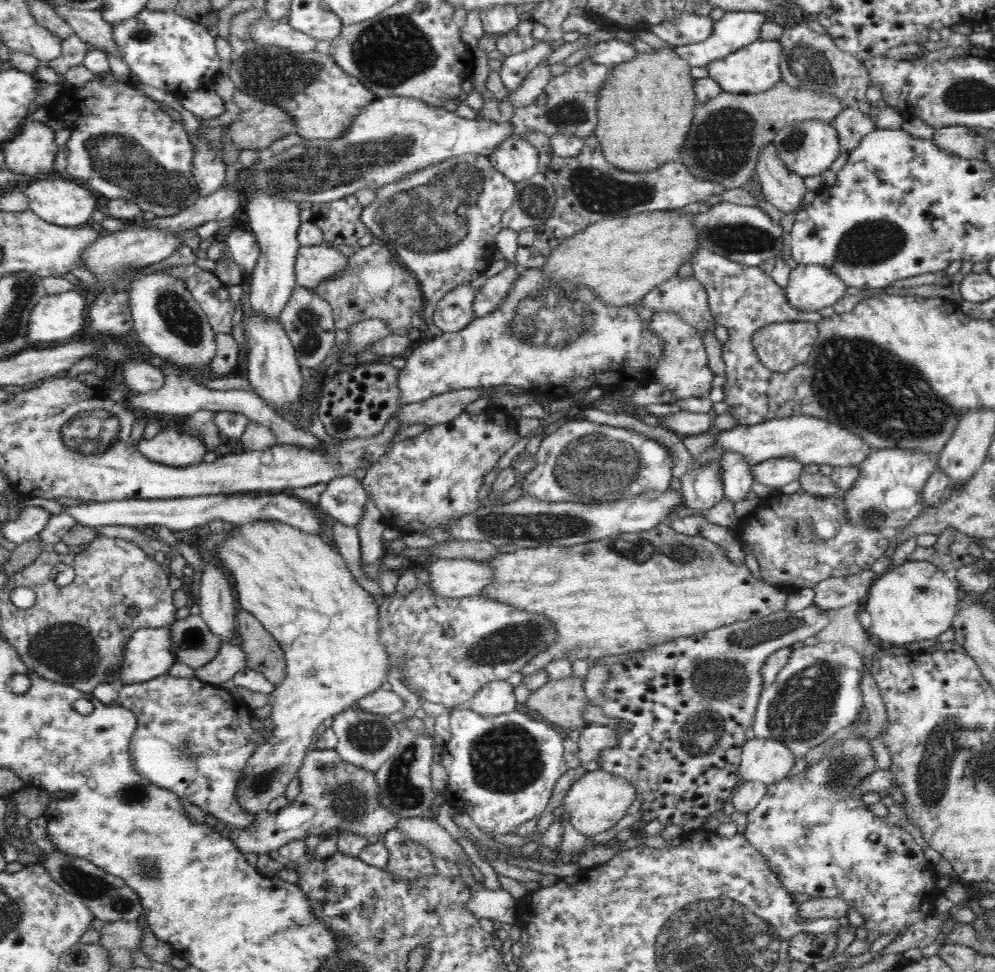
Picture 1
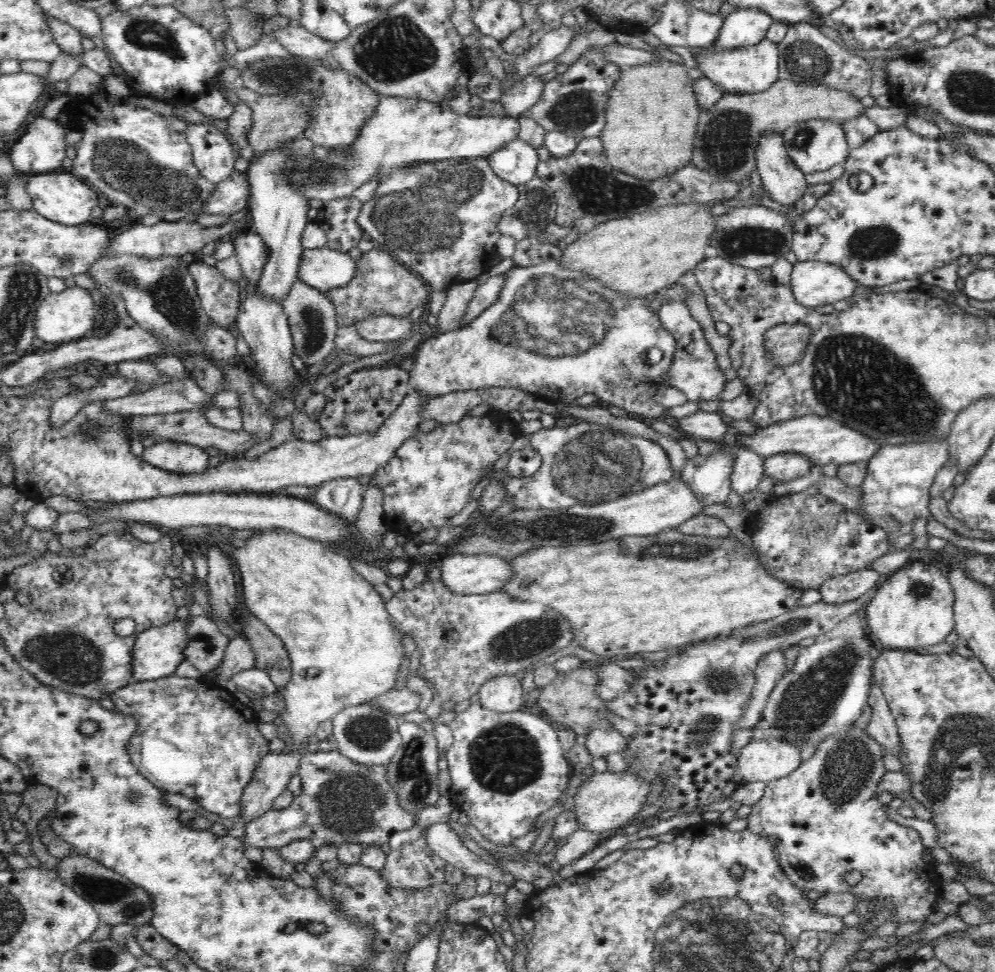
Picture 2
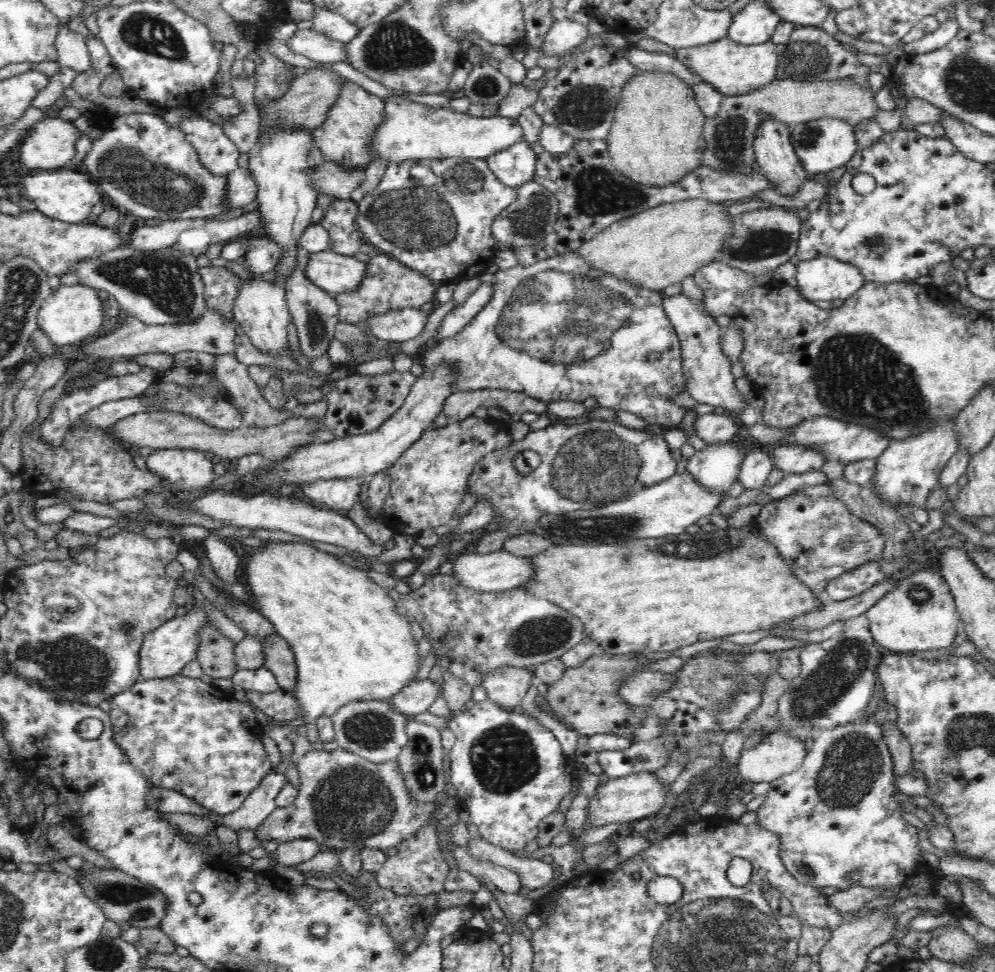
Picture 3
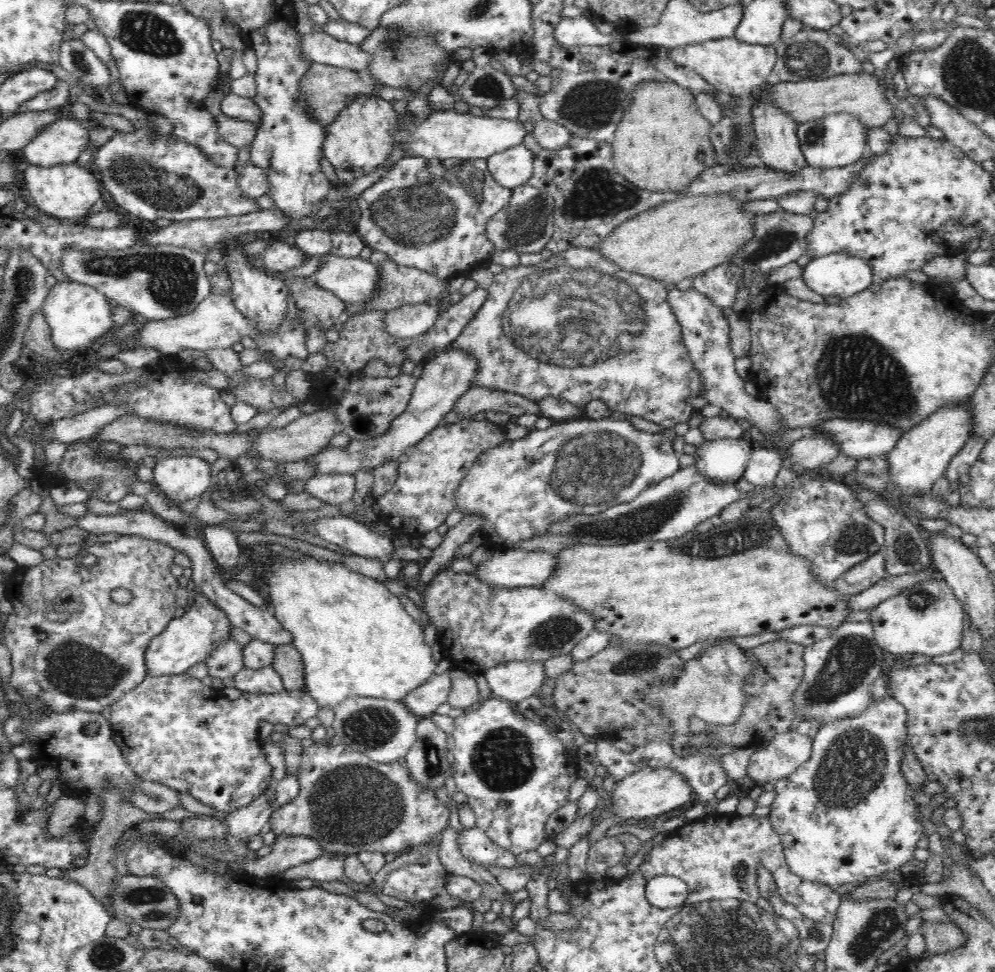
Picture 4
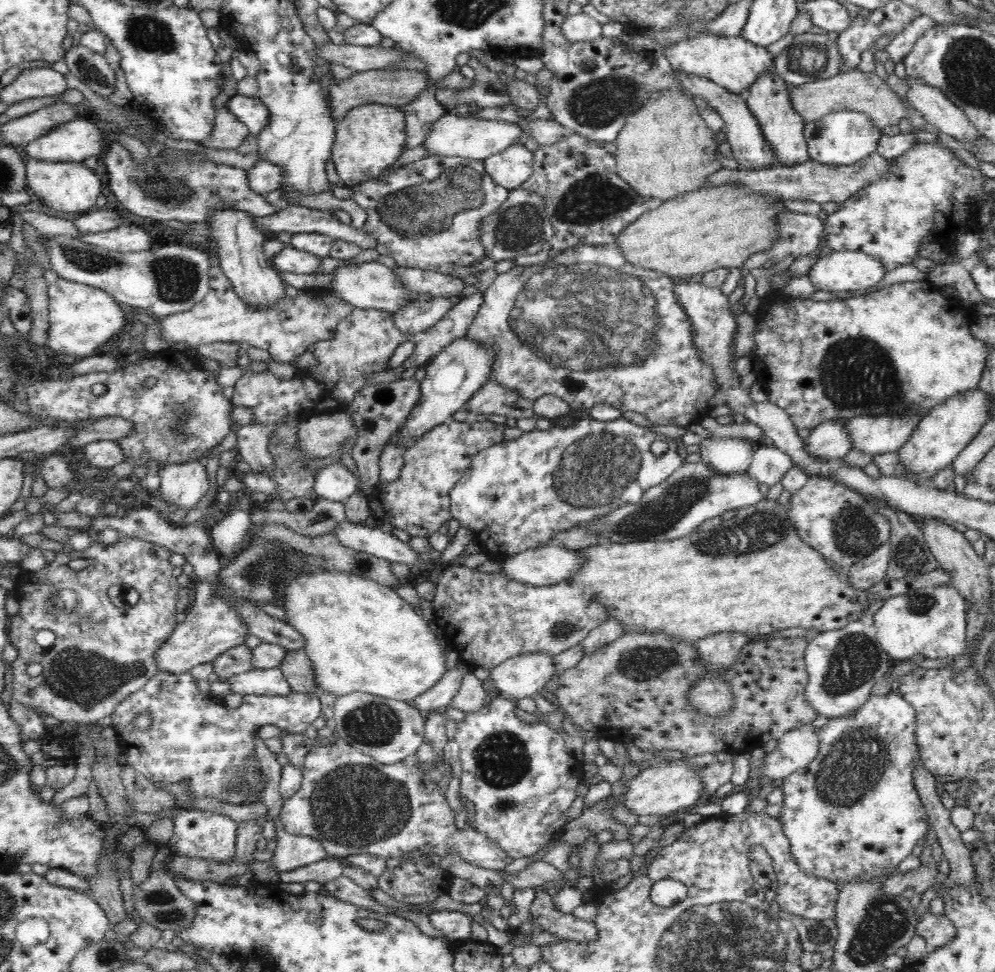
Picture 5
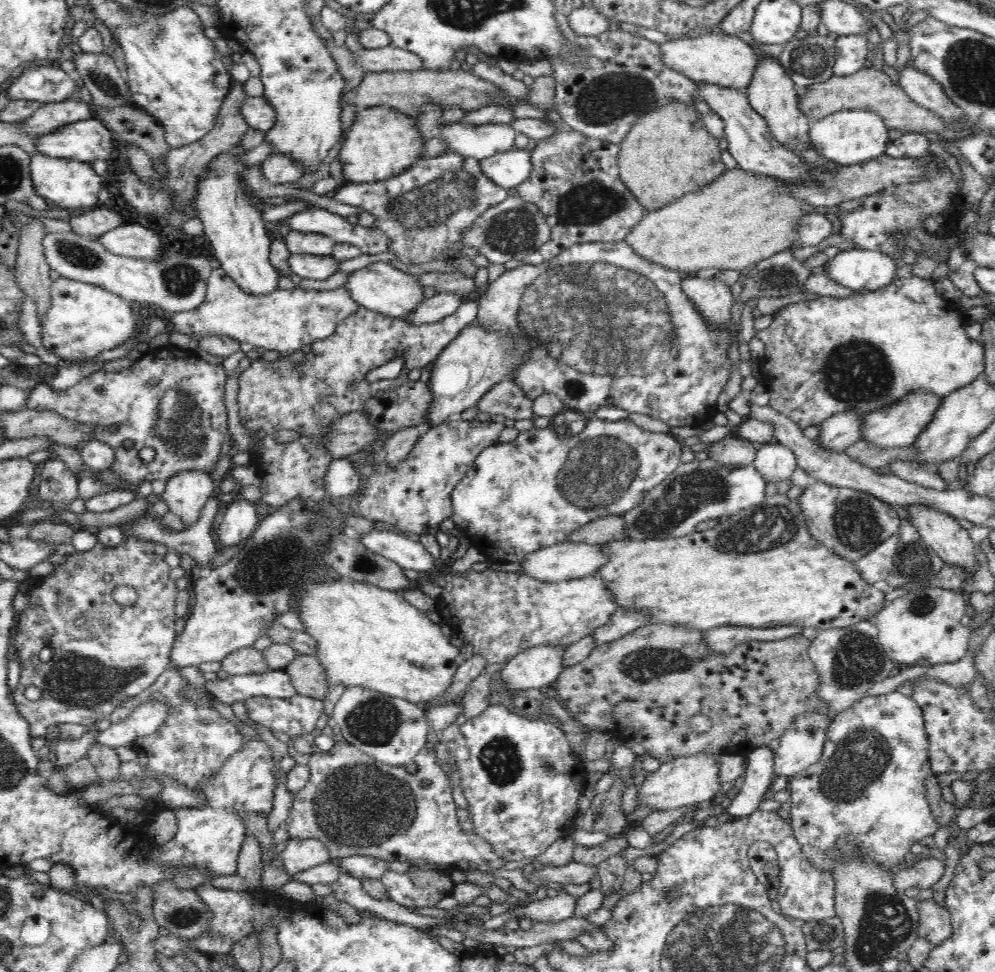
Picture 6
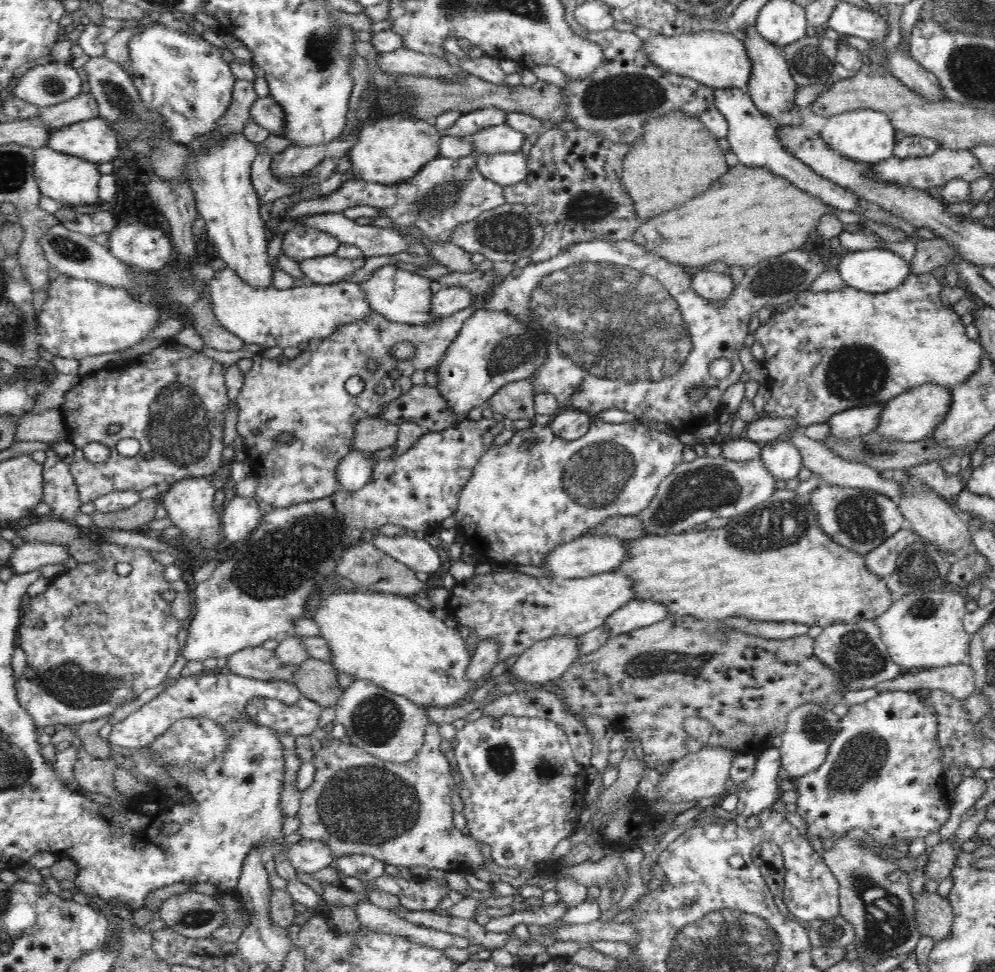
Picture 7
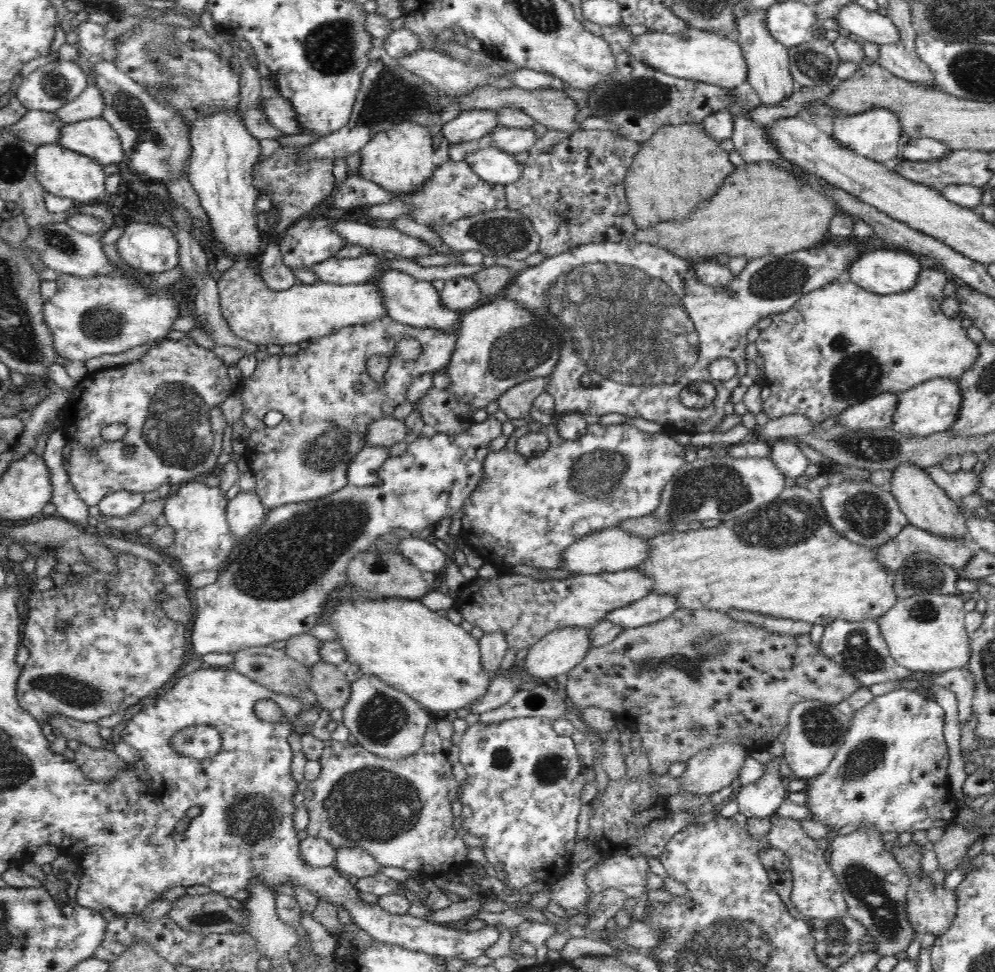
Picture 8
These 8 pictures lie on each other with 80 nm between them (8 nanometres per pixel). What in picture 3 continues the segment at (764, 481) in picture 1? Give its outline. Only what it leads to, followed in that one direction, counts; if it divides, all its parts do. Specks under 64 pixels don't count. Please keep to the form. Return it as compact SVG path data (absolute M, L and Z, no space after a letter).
M797 444L779 446L770 453L774 469L778 469L785 477L788 477L789 474L821 471L822 466L827 462L821 452Z

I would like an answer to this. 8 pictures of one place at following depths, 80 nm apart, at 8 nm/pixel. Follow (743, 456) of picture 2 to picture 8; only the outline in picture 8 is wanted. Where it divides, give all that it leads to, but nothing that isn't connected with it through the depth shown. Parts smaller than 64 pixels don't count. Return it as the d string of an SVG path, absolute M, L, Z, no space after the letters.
M781 439L769 442L769 458L776 462L776 469L786 478L797 479L805 474L810 464L808 458L792 442Z

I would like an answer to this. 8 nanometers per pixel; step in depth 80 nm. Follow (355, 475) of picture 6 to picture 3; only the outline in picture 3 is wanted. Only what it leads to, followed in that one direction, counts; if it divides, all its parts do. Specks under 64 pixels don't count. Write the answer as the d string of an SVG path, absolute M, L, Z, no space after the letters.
M334 478L314 483L304 483L302 492L309 499L330 510L349 511L359 502L361 484L358 478Z

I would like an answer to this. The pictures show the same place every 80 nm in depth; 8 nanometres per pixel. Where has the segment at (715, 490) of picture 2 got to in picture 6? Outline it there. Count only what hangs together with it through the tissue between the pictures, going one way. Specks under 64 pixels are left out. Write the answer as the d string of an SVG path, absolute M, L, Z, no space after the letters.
M730 435L717 442L713 442L709 450L710 459L714 459L714 461L724 466L737 468L753 464L757 445L751 440Z

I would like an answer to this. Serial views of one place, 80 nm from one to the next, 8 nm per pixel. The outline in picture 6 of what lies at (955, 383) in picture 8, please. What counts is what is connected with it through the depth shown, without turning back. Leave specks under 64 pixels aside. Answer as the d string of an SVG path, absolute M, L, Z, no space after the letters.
M912 392L892 406L865 413L861 420L861 438L870 446L881 446L882 448L911 446L932 420L933 414L937 411L942 399L929 392Z

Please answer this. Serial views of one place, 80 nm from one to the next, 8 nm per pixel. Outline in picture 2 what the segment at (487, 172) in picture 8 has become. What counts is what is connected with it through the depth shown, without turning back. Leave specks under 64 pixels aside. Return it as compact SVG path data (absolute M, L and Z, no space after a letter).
M518 137L486 159L498 176L518 186L530 182L536 176L539 162L536 149Z

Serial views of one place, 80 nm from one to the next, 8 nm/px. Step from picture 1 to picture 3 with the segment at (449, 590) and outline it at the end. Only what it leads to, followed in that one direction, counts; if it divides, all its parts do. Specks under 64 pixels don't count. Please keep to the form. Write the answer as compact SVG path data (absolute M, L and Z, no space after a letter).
M501 549L487 554L480 554L472 550L464 551L453 560L453 576L460 586L471 588L476 592L502 592L519 588L531 576L534 576L533 564L528 556L514 556Z

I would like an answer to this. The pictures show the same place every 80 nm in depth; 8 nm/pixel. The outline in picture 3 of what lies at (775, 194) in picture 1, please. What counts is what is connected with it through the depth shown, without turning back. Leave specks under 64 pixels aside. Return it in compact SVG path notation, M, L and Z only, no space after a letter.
M774 119L765 121L757 131L753 149L755 150L755 161L758 163L761 173L775 186L775 191L782 196L794 196L800 192L802 184L806 182L809 173L803 167L798 155L794 152L791 143L792 127L788 127Z

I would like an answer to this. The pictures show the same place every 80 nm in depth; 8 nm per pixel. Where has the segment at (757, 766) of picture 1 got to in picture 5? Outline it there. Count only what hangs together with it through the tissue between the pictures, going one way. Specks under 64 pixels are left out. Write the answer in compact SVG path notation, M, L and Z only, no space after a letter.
M812 722L800 724L778 739L778 746L763 758L761 776L767 782L777 782L800 771L818 755L820 740Z

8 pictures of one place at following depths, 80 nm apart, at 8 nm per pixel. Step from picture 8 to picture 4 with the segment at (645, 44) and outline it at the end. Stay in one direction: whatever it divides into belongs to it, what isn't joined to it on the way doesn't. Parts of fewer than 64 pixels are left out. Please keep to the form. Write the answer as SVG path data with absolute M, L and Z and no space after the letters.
M736 37L706 41L671 50L668 58L683 68L694 70L725 96L748 96L766 85L768 76L772 74L777 62L777 53L773 45L742 43Z

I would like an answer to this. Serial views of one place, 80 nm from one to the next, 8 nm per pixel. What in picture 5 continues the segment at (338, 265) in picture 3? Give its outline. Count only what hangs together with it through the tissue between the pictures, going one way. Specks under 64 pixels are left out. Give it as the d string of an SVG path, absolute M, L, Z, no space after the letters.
M348 261L347 264L338 266L334 272L334 280L331 282L330 290L345 300L348 304L356 308L369 309L375 308L378 310L388 311L393 314L401 306L412 302L409 300L409 292L405 286L399 281L396 273L388 266L380 264L380 262L362 262L362 264L352 264Z

